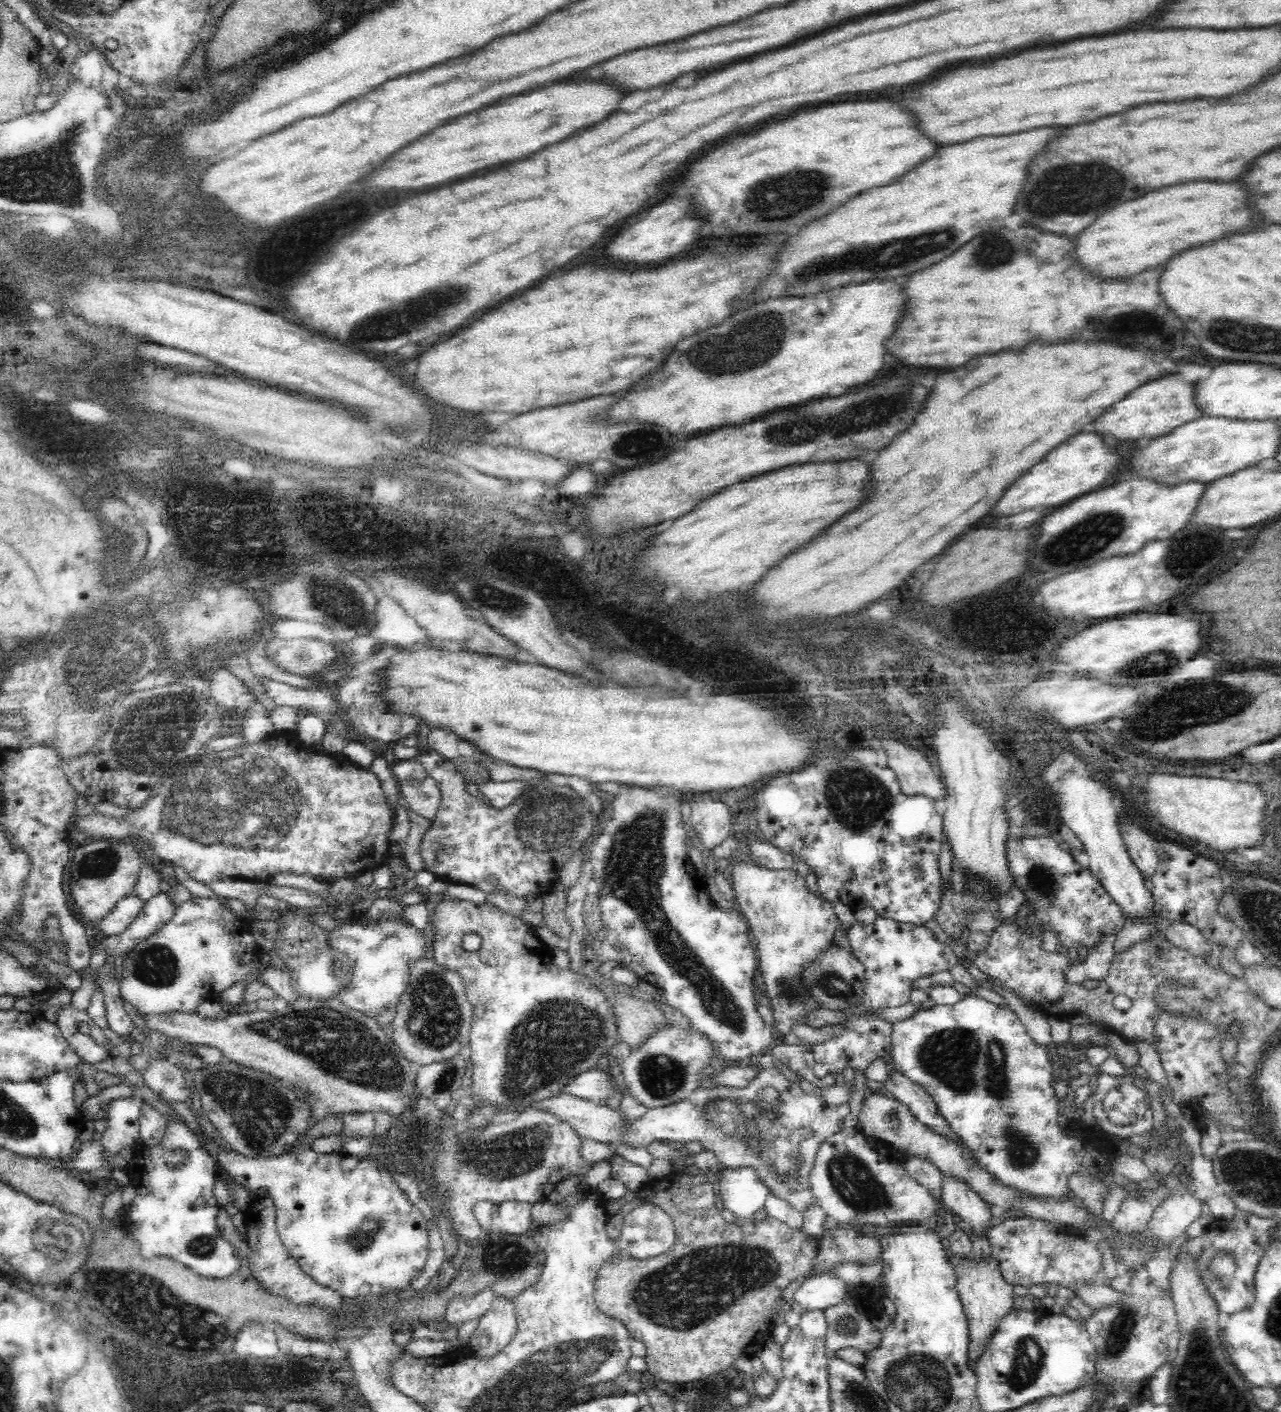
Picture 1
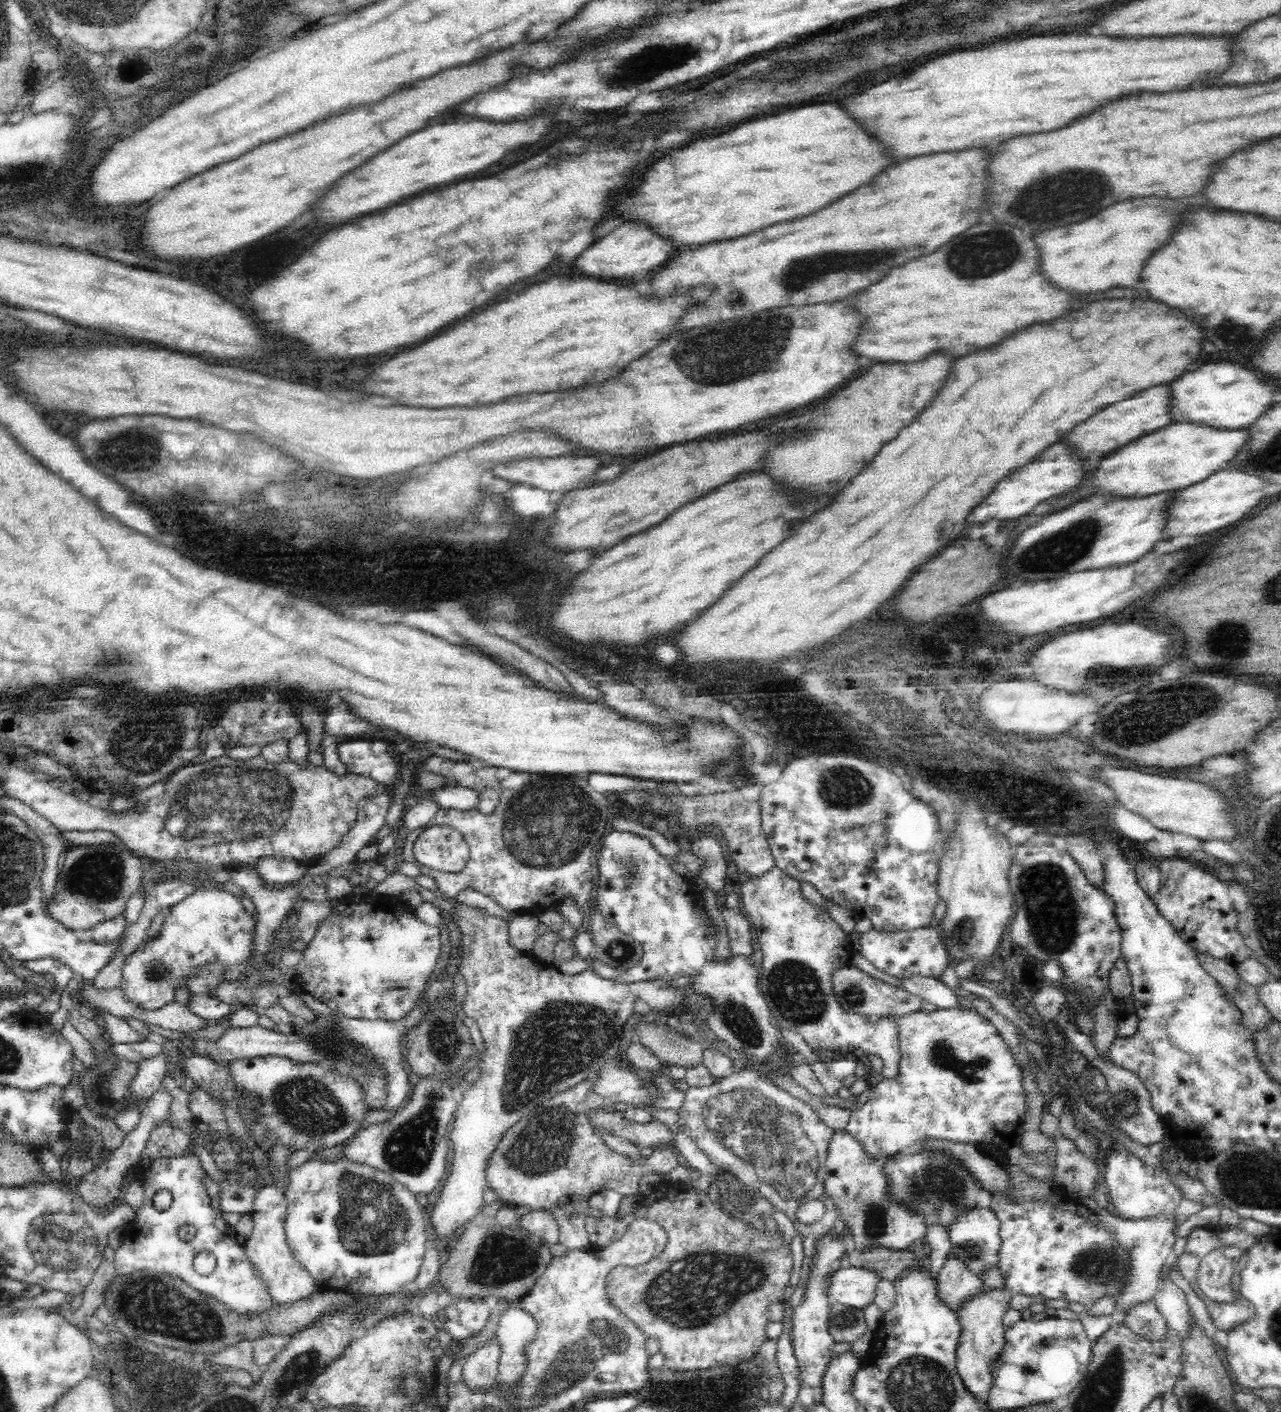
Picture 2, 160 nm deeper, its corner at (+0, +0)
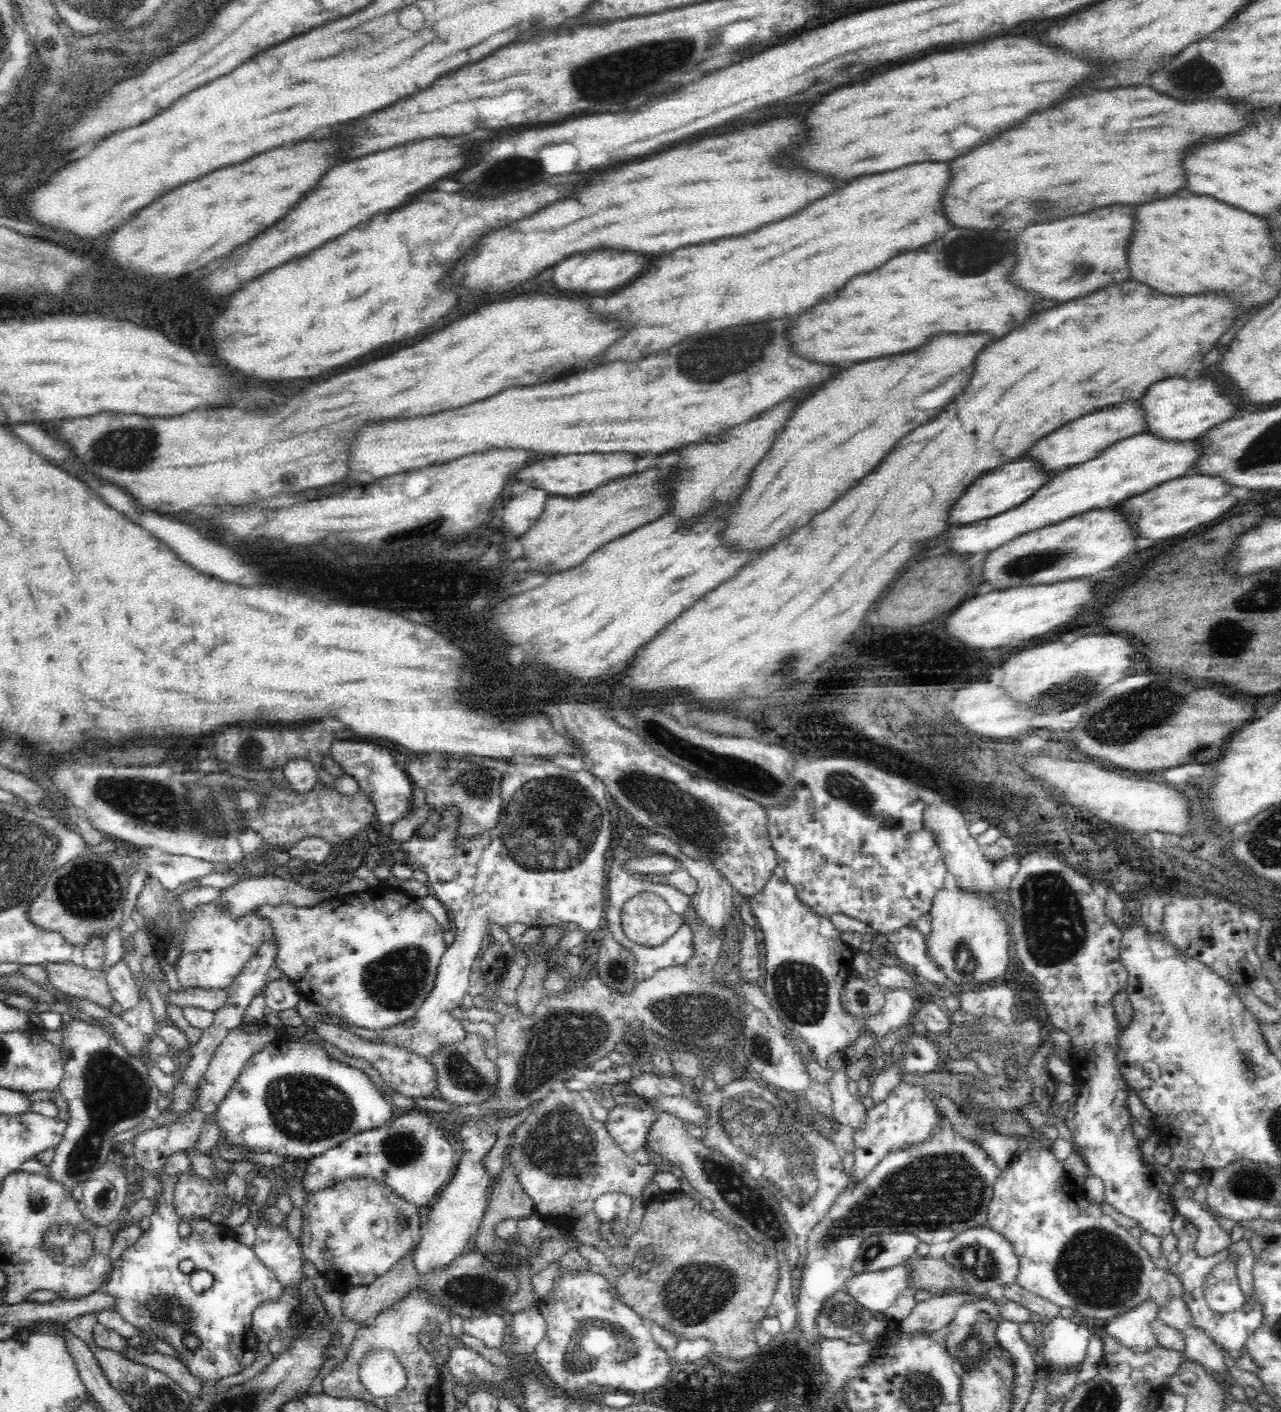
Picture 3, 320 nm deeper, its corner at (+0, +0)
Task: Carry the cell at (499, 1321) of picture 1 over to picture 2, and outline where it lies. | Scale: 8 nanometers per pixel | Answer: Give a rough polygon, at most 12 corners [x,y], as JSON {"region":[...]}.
{"region":[[496,1337],[466,1356],[470,1389],[490,1389],[498,1372]]}

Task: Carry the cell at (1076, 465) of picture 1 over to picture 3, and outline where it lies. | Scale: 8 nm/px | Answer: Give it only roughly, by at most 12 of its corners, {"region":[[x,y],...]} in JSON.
{"region":[[1029,458],[994,468],[950,508],[950,528],[1017,507],[1054,473]]}

